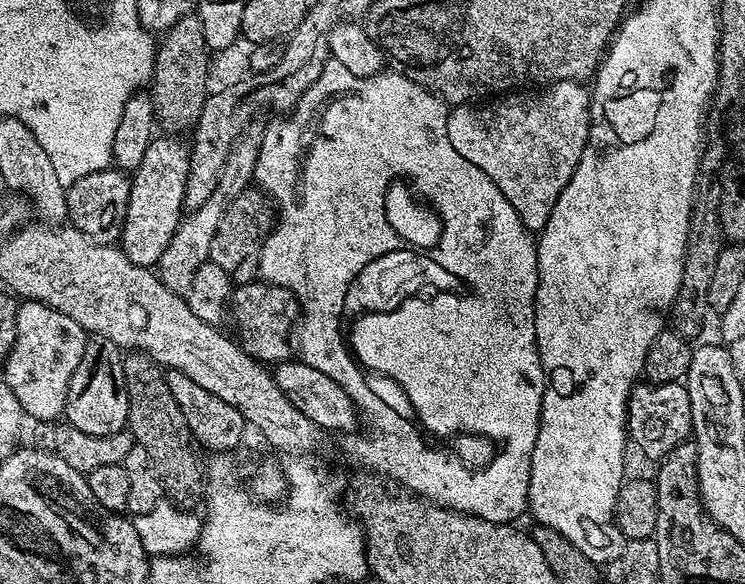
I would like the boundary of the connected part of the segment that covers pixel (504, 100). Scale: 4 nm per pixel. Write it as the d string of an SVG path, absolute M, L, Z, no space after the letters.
M567 80L539 90L504 94L489 99L489 104L457 104L449 111L450 144L490 178L529 233L538 234L550 222L550 214L584 153L592 121L590 92L584 87Z

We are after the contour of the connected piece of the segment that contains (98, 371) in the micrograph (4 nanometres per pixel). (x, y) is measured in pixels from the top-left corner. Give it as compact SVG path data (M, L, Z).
M92 336L88 341L88 345L82 350L82 362L78 362L78 370L74 370L74 378L70 378L70 390L66 398L66 406L64 407L64 416L67 423L73 424L78 430L86 430L86 434L114 434L115 432L125 431L127 425L127 386L124 384L123 378L123 362L124 356L122 350L114 342L110 342L110 338L102 338L101 336Z

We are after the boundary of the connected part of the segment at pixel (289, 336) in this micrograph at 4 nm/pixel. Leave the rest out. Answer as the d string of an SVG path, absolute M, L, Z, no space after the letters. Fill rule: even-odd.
M253 282L239 285L230 301L230 320L240 331L238 343L244 351L268 366L289 359L294 352L294 329L301 319L300 304L295 294L277 284Z

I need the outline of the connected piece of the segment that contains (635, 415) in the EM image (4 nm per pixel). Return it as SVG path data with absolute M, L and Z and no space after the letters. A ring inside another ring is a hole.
M637 383L628 399L628 435L631 443L640 447L644 456L659 462L674 450L674 446L685 443L693 435L692 403L687 387L683 383L650 384Z

